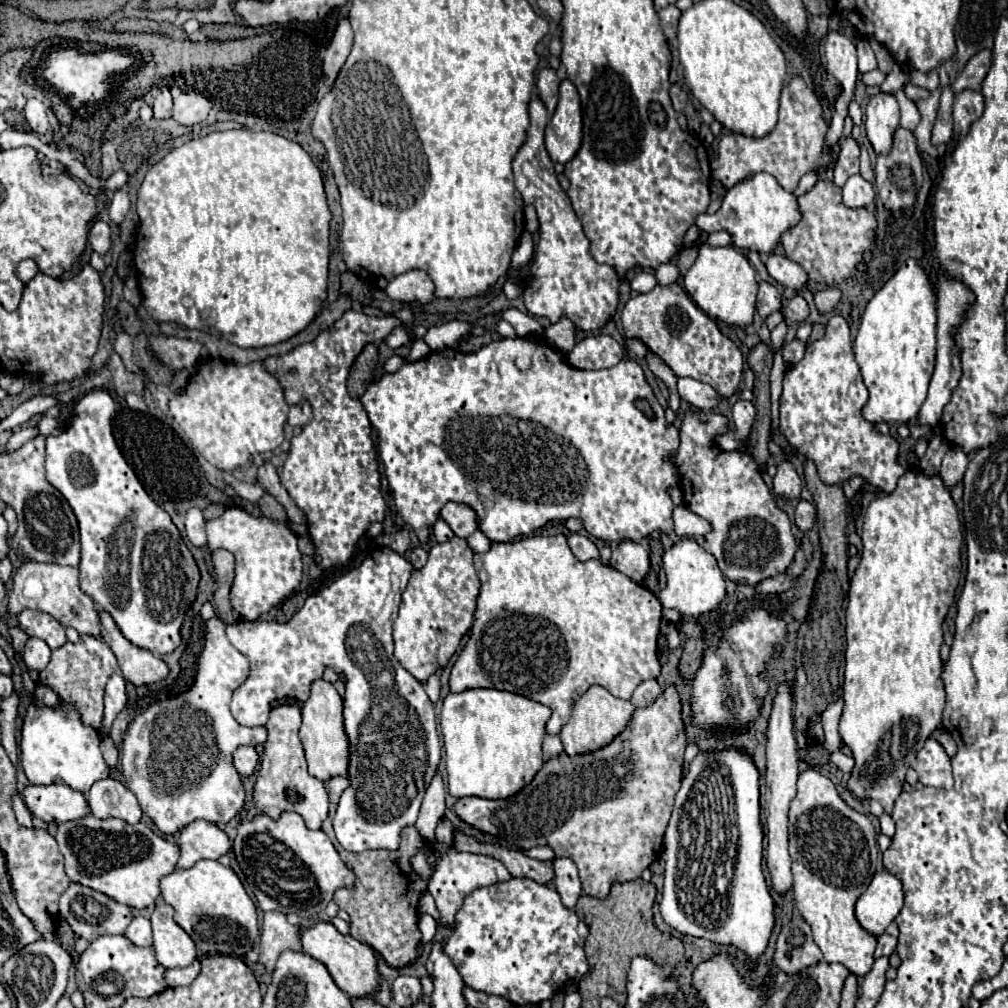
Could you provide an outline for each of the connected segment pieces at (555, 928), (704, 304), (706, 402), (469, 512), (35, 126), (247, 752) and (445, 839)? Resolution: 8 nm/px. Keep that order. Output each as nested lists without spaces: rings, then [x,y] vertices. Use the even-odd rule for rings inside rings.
[[[510,879],[504,883],[480,887],[466,895],[456,921],[452,935],[448,937],[444,951],[464,979],[464,985],[482,991],[486,995],[498,995],[510,1003],[540,1005],[562,991],[570,981],[580,981],[588,973],[588,961],[584,955],[584,941],[588,937],[588,927],[582,919],[568,907],[562,905],[558,891],[538,885],[532,879]]]
[[[706,241],[698,245],[698,257],[684,275],[684,289],[694,299],[694,303],[710,317],[720,319],[728,325],[750,325],[756,303],[756,269],[748,263],[746,255],[728,247],[712,247]]]
[[[690,377],[678,379],[678,393],[680,393],[682,401],[688,401],[690,405],[694,405],[696,409],[700,409],[704,413],[712,411],[720,403],[718,393],[710,385],[690,379]]]
[[[454,501],[446,503],[440,509],[440,517],[446,519],[446,523],[450,525],[450,529],[458,537],[470,537],[478,529],[476,511],[470,505],[464,505],[464,503],[454,503]]]
[[[28,99],[26,109],[24,109],[24,115],[26,115],[26,121],[28,121],[28,125],[32,127],[34,133],[44,135],[44,133],[50,129],[48,111],[46,111],[46,105],[44,105],[42,101],[38,101],[38,99]]]
[[[238,747],[234,751],[234,767],[242,777],[250,777],[258,765],[258,753],[254,747]]]
[[[442,819],[438,823],[438,827],[436,827],[436,841],[450,845],[450,841],[452,841],[452,823],[448,819]]]

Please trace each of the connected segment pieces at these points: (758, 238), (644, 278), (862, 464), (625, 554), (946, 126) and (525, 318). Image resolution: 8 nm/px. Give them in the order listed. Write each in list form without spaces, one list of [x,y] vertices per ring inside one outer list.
[[[758,173],[752,179],[734,185],[724,201],[718,213],[714,215],[698,215],[694,225],[706,233],[712,235],[720,229],[726,229],[732,235],[732,241],[738,249],[750,249],[758,251],[760,255],[770,255],[780,247],[780,237],[794,227],[802,219],[802,213],[798,211],[798,201],[792,193],[784,191],[780,183],[768,175],[768,173]]]
[[[646,271],[638,273],[638,275],[630,281],[630,287],[632,287],[634,291],[638,291],[638,293],[648,293],[648,291],[654,289],[654,285],[656,285],[654,275],[652,275],[652,273],[646,273]]]
[[[832,315],[826,333],[822,339],[812,341],[806,347],[806,355],[800,363],[790,367],[784,375],[784,393],[780,397],[780,433],[788,439],[788,443],[800,451],[806,459],[812,459],[820,479],[826,485],[842,485],[850,477],[864,477],[868,483],[880,487],[884,493],[892,493],[904,469],[898,459],[898,441],[892,435],[882,435],[874,423],[862,417],[862,407],[868,403],[868,389],[862,381],[862,373],[858,363],[854,361],[850,327],[842,315]]]
[[[622,541],[612,549],[612,567],[636,583],[642,583],[650,569],[648,549],[634,541]]]
[[[942,87],[942,99],[940,99],[940,109],[938,109],[938,117],[936,117],[936,125],[932,129],[932,143],[946,143],[952,137],[952,101],[954,101],[954,93],[948,87]]]
[[[504,309],[502,319],[508,321],[516,329],[518,337],[532,337],[532,335],[544,333],[544,327],[534,317],[518,309]]]

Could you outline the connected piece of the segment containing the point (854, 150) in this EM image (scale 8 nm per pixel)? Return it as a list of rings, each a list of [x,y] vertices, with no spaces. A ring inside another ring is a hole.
[[[852,137],[840,143],[840,153],[836,157],[834,173],[832,173],[834,185],[842,187],[848,177],[852,177],[852,175],[858,173],[858,155],[860,155],[858,143]]]

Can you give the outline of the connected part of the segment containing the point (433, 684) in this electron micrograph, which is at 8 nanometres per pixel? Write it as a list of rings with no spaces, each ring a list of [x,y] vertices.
[[[432,675],[432,677],[428,679],[428,683],[424,685],[424,689],[426,689],[426,695],[430,697],[432,705],[436,705],[438,693],[440,693],[440,679],[438,679],[438,675]]]

